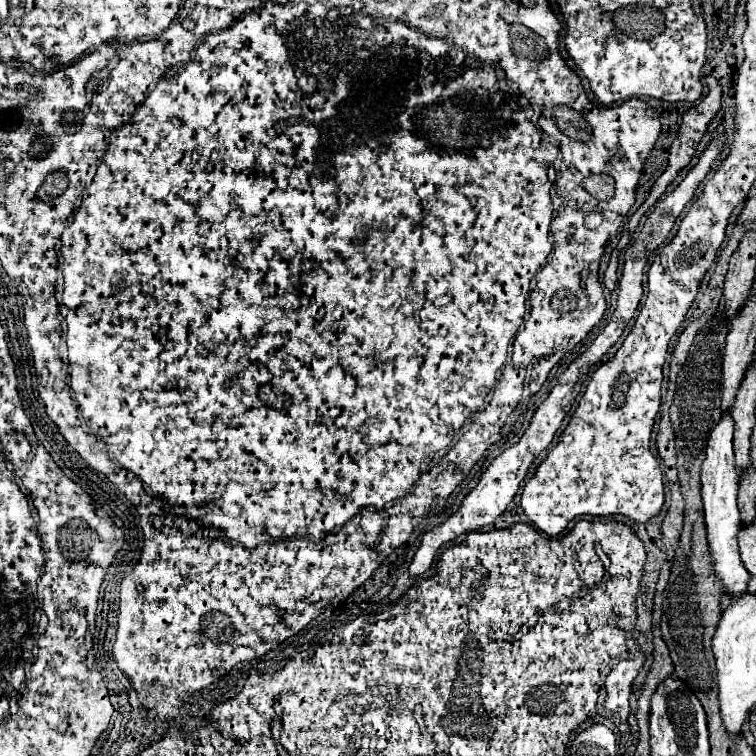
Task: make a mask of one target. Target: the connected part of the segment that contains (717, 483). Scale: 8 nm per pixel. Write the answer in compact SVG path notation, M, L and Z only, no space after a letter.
M728 413L722 415L722 421L710 433L706 459L702 463L702 501L704 501L706 531L708 531L708 543L710 543L716 575L722 579L722 585L730 591L730 595L738 597L746 591L746 581L750 575L744 569L738 551L738 531L742 527L742 521L736 507L738 469L734 465L734 453L732 453L732 431L734 431L734 421L732 415Z

